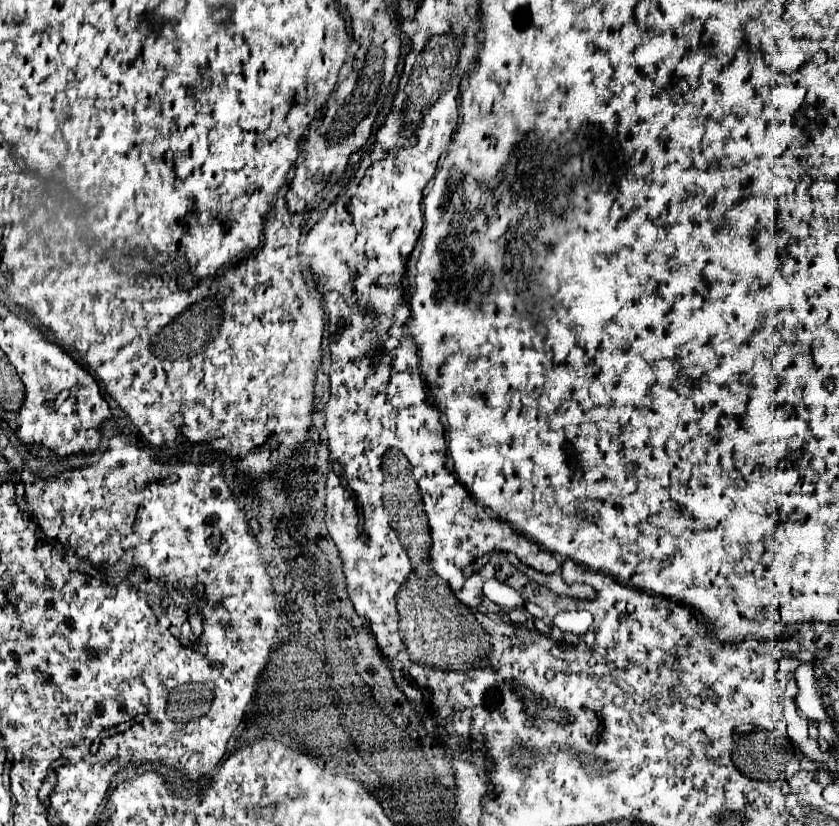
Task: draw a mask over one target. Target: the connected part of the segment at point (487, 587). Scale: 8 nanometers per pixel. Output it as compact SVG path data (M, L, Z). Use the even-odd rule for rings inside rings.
M495 578L483 585L483 595L502 609L522 607L520 594L505 582Z

